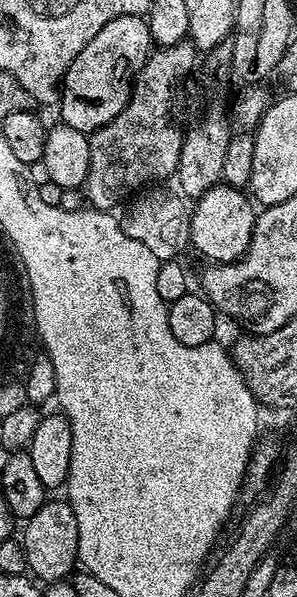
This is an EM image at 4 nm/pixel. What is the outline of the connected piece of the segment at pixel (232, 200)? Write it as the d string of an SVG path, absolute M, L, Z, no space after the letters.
M219 184L199 197L191 210L190 231L191 248L197 249L212 263L238 261L248 249L248 244L254 231L257 210L252 209L253 202L244 189L236 189L232 185Z

